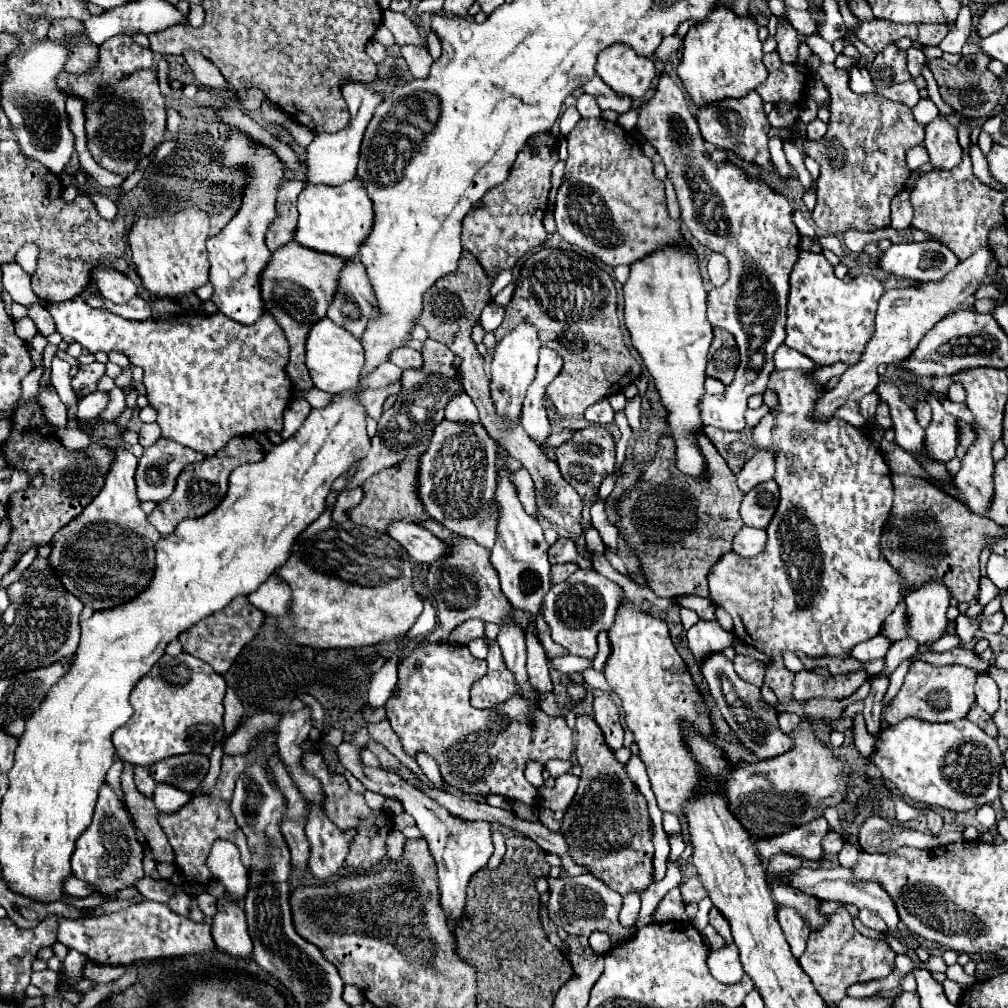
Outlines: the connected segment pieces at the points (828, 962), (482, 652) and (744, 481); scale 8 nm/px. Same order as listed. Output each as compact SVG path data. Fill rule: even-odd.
M840 906L836 912L828 916L828 922L822 928L810 932L808 946L798 962L802 970L810 976L822 999L828 1003L842 1000L850 984L884 980L894 970L894 958L896 952L890 948L886 940L874 940L862 936L854 928L846 906Z
M476 638L476 640L470 640L468 642L468 648L472 652L474 658L484 658L488 654L488 644L484 638Z
M758 450L744 466L742 472L738 474L738 488L742 492L752 490L756 484L766 482L774 478L774 454L766 450Z

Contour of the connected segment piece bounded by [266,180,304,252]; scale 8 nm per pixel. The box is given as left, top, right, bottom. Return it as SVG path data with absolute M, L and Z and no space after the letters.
M286 180L278 188L276 218L270 222L270 228L266 230L266 246L270 252L274 252L276 248L292 240L296 230L296 218L298 218L296 200L302 188L304 188L302 180Z

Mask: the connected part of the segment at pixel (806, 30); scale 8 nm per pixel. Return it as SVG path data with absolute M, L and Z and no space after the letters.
M788 8L788 18L790 18L790 24L796 28L796 32L800 36L816 34L816 22L812 20L810 12L800 12L800 10L790 10Z

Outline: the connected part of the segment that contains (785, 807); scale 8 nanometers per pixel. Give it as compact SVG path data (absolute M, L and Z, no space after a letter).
M806 718L793 731L795 746L778 756L752 766L736 766L726 780L726 798L732 814L744 824L750 836L774 836L788 832L800 824L808 824L824 814L826 808L846 800L848 768L834 756L832 748L822 744Z

